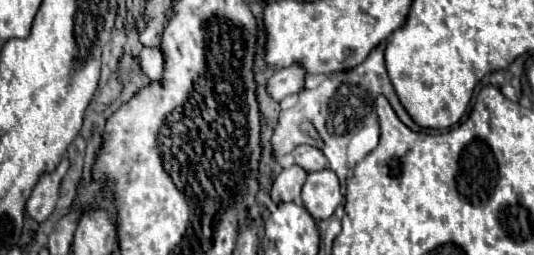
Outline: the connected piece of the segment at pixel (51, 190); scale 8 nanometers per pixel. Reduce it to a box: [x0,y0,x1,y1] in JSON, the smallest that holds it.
[27,159,69,221]

